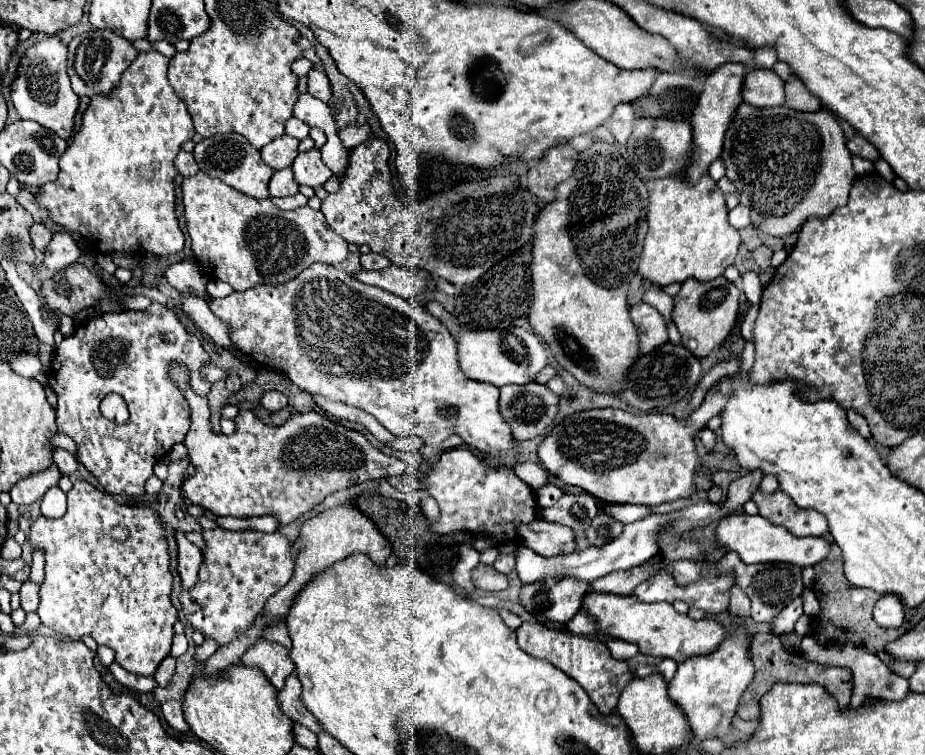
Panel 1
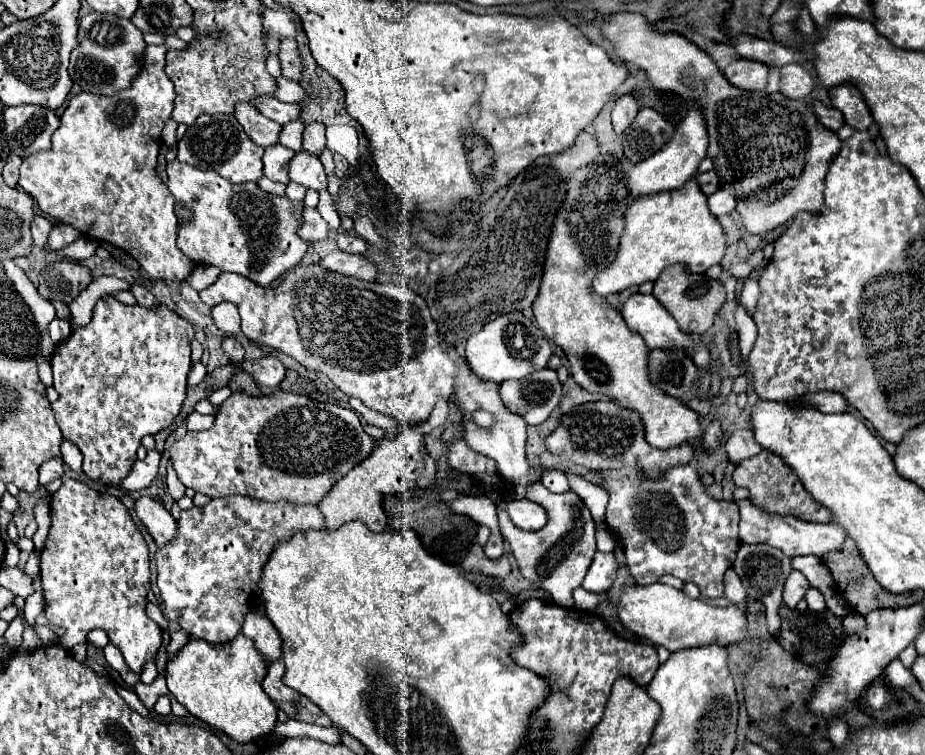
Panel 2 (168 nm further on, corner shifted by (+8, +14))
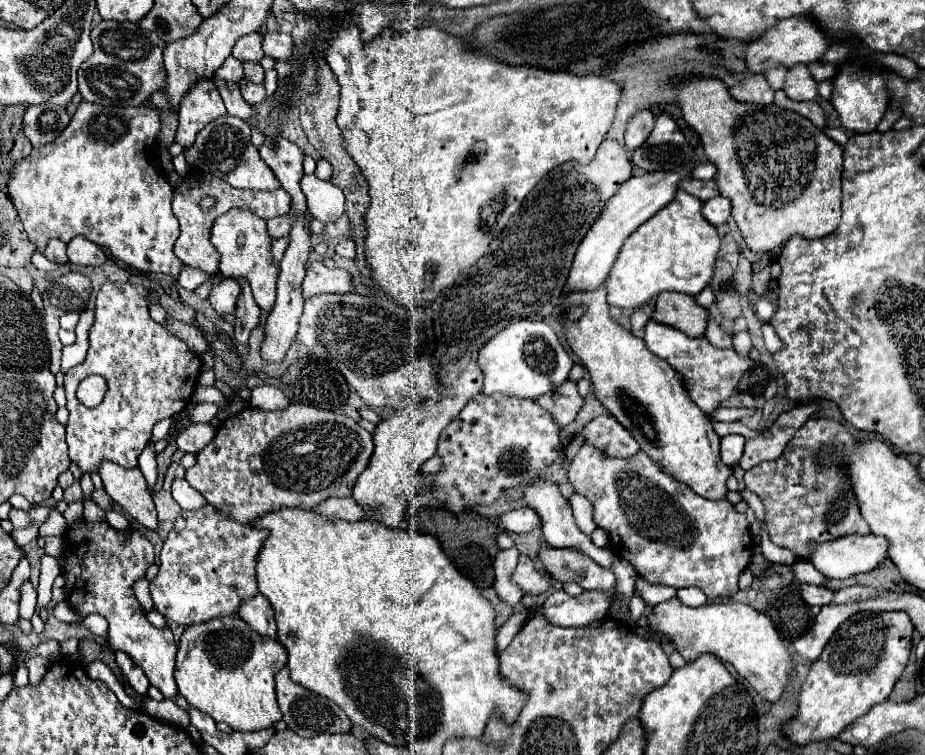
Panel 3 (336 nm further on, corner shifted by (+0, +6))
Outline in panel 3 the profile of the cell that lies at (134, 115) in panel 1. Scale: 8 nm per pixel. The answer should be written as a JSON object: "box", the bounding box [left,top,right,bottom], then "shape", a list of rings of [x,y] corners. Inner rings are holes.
{"box":[8,93,184,279],"shape":[[[154,93],[152,105],[156,107],[122,109],[82,101],[70,125],[52,143],[32,147],[28,157],[14,163],[8,197],[36,251],[42,253],[50,239],[68,243],[82,235],[108,247],[116,259],[134,269],[178,279],[184,263],[172,251],[178,237],[172,213],[174,189],[156,161],[160,111],[166,111],[168,103],[162,93]]]}

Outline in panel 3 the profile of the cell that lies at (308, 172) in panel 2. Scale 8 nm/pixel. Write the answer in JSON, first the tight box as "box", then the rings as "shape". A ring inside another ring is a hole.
{"box":[300,175,344,223],"shape":[[[304,175],[300,189],[306,195],[308,213],[322,221],[334,223],[344,215],[344,195],[330,181],[320,181],[316,175]]]}

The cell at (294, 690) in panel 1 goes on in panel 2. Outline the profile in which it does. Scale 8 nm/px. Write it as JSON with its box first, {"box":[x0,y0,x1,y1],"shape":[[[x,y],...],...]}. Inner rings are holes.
{"box":[262,659,332,727],"shape":[[[276,659],[268,665],[268,675],[262,681],[262,689],[274,701],[274,705],[278,709],[286,711],[296,721],[306,721],[312,725],[330,727],[332,721],[324,715],[324,711],[316,709],[316,705],[310,699],[306,699],[304,695],[286,687],[282,683],[282,677],[284,677],[284,661]]]}

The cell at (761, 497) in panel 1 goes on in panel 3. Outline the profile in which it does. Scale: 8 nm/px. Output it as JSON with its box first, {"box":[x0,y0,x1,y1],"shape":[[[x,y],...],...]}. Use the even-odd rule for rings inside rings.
{"box":[746,417,870,559],"shape":[[[812,417],[796,431],[778,459],[760,463],[746,471],[746,489],[760,495],[766,507],[768,535],[774,545],[790,549],[800,559],[808,559],[810,545],[834,541],[844,535],[870,533],[868,523],[860,517],[860,507],[856,505],[852,485],[848,485],[848,473],[838,469],[840,461],[816,465],[816,457],[824,445],[834,445],[834,449],[844,453],[852,451],[856,443],[858,441],[844,429],[842,423],[826,417]]]}

